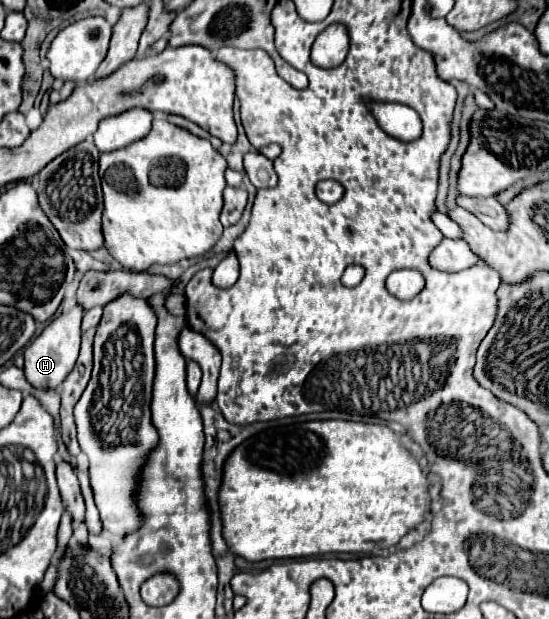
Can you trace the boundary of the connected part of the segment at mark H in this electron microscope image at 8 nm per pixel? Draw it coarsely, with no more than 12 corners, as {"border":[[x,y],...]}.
{"border":[[83,308],[51,320],[23,352],[33,388],[59,388],[77,362]]}

